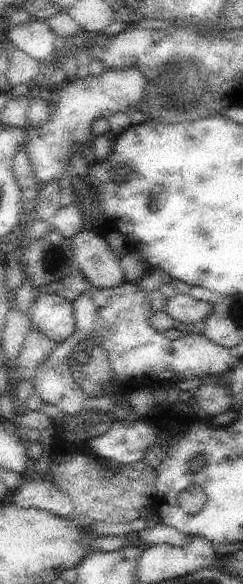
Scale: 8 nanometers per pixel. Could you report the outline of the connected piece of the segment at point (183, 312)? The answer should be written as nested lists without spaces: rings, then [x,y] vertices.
[[[177,294],[167,300],[163,311],[174,321],[182,323],[198,323],[204,321],[211,312],[212,304],[202,300],[196,300],[190,294]]]

